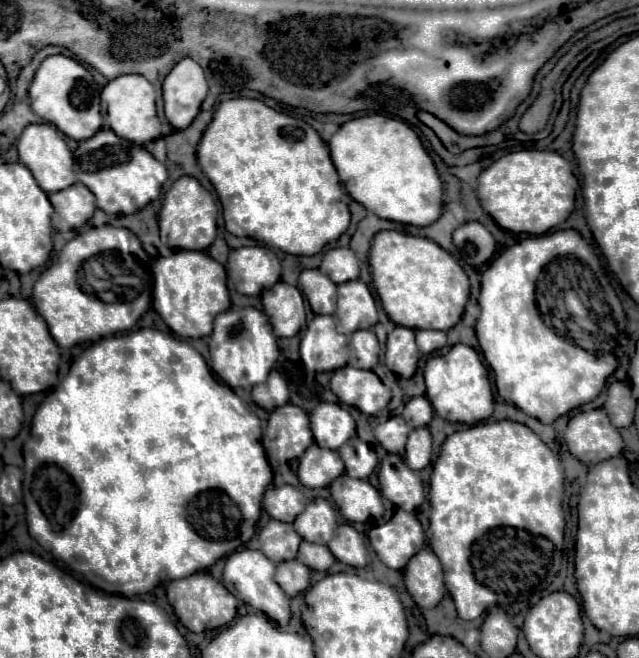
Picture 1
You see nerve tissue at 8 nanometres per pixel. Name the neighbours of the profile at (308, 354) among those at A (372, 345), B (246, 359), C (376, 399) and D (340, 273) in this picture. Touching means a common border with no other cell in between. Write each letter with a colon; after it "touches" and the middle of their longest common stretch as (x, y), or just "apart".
A: touches (349, 350)
B: apart
C: touches (339, 367)
D: apart

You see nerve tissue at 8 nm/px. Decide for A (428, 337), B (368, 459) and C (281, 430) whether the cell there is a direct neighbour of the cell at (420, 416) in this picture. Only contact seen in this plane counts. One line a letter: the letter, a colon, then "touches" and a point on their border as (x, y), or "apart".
A: apart
B: apart
C: apart

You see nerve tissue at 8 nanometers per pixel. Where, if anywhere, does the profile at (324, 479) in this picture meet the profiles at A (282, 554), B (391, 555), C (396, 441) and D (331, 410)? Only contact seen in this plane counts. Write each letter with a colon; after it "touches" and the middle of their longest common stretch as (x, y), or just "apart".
A: apart
B: apart
C: apart
D: touches (324, 448)

